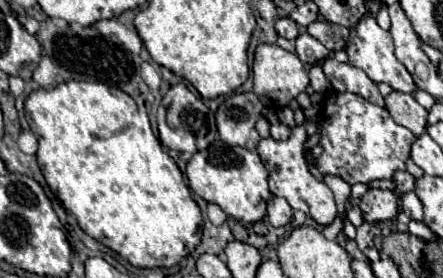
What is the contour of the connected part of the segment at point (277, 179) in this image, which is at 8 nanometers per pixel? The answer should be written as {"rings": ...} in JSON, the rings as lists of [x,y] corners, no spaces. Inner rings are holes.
{"rings":[[[304,124],[294,127],[292,135],[286,141],[276,141],[272,137],[266,137],[258,145],[258,155],[262,157],[262,161],[264,161],[264,165],[266,165],[268,173],[270,173],[268,183],[270,183],[270,191],[276,197],[284,197],[290,203],[292,209],[304,211],[316,223],[330,225],[336,219],[338,209],[336,209],[336,203],[334,203],[330,187],[324,181],[318,181],[308,169],[304,154],[304,143],[307,137]]]}

